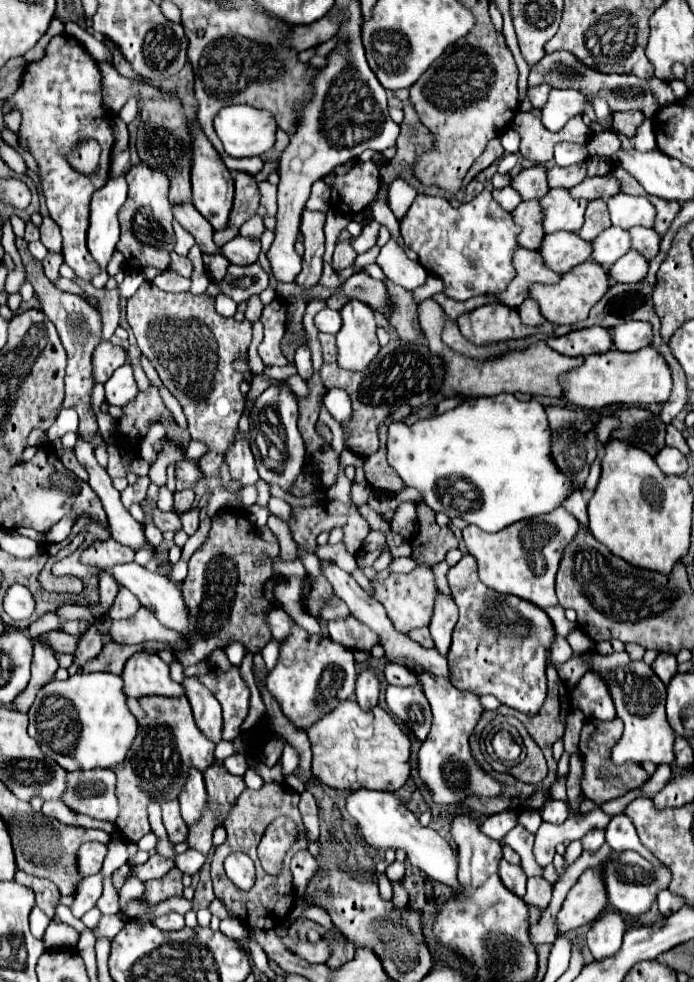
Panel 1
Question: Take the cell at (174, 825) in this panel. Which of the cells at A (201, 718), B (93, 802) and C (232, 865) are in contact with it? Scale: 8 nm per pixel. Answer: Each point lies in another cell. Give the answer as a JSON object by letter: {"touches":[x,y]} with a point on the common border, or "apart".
{"A":"apart","B":"apart","C":"apart"}

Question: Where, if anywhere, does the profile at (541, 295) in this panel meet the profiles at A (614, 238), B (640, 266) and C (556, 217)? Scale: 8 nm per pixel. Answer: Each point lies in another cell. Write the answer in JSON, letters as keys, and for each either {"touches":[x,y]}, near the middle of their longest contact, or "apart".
{"A":{"touches":[596,263]},"B":{"touches":[607,276]},"C":"apart"}

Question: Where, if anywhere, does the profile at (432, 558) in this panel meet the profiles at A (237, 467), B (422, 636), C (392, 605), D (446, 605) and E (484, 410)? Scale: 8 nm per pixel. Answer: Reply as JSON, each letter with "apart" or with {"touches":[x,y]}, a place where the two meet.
{"A":"apart","B":"apart","C":{"touches":[424,564]},"D":"apart","E":{"touches":[428,506]}}

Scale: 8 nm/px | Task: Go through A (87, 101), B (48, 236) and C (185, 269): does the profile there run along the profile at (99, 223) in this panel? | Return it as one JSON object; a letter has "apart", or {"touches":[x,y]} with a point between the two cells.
{"A":{"touches":[87,229]},"B":"apart","C":"apart"}

